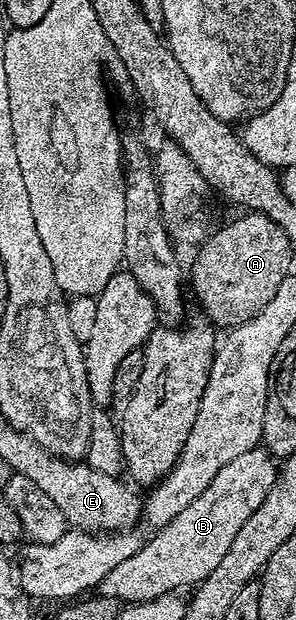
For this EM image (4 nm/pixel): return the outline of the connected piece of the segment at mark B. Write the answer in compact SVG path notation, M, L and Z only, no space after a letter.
M264 448L248 450L243 452L243 456L235 456L235 460L231 460L231 464L226 464L220 470L219 476L215 476L215 480L207 484L203 496L191 500L191 504L183 508L183 512L179 512L175 520L171 520L154 533L157 535L150 542L149 539L144 541L141 550L135 556L123 560L123 564L119 564L114 571L107 572L107 576L99 587L100 597L114 598L123 604L132 604L150 602L164 594L181 592L184 586L189 586L188 588L200 586L204 578L211 576L211 572L215 572L215 567L221 563L223 556L227 556L227 548L231 548L231 543L235 541L239 528L243 528L251 512L255 512L255 508L263 504L267 492L271 492L271 484L275 484L278 469L278 463L273 455Z

